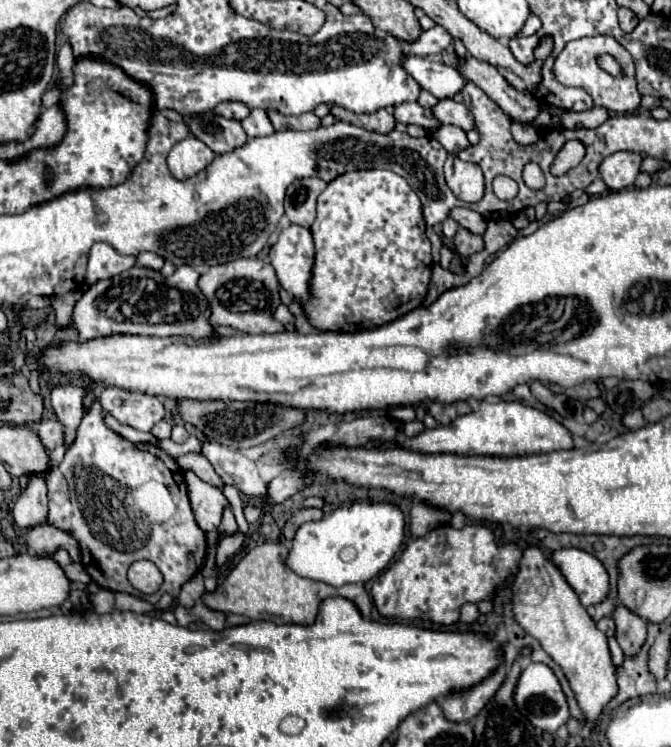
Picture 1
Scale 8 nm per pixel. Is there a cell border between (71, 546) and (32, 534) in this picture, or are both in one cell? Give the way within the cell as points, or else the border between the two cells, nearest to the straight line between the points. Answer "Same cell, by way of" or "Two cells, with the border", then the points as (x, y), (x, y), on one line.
Same cell, by way of (54, 539)

